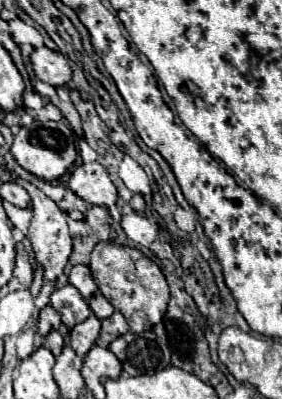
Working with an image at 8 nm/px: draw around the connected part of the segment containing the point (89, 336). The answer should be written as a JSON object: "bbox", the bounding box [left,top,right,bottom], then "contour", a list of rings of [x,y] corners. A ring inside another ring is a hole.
{"bbox":[69,315,101,357],"contour":[[[91,315],[83,323],[79,323],[71,329],[71,343],[69,345],[75,349],[75,353],[79,357],[83,357],[95,345],[99,331],[101,331],[101,321],[95,315]]]}

